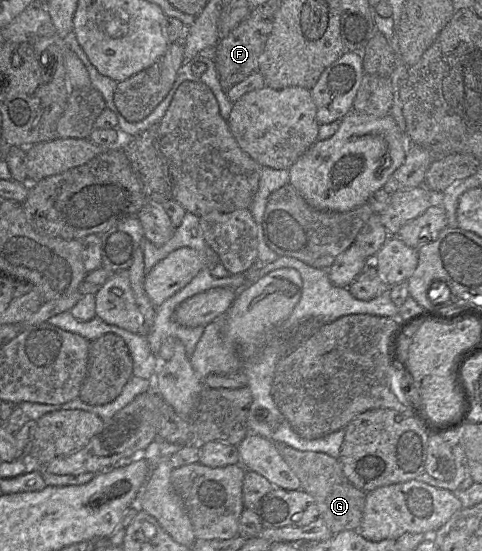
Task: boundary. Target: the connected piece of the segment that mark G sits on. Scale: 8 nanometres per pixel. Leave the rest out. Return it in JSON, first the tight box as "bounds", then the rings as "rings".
{"bounds":[274,442,366,532],"rings":[[[274,442],[279,454],[301,482],[301,489],[310,494],[321,518],[331,532],[356,530],[361,524],[365,507],[366,492],[353,486],[344,475],[338,459],[323,452],[301,451],[282,442]]]}

